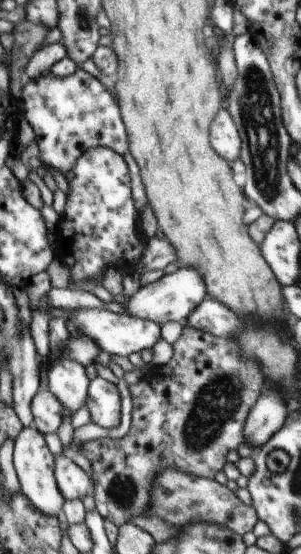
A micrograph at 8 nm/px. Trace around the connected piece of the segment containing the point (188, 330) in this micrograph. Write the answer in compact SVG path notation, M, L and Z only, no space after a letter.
M182 324L182 334L172 348L173 356L167 364L154 366L140 378L140 382L128 386L134 406L130 432L120 440L98 438L82 445L82 454L92 465L96 511L104 520L114 522L116 527L130 523L132 518L142 516L144 510L150 508L152 482L164 468L212 479L223 471L228 462L226 454L243 444L244 424L262 394L264 376L260 368L254 362L244 362L238 356L236 344L228 338L216 337Z

